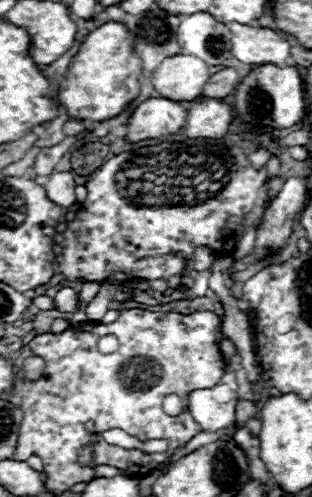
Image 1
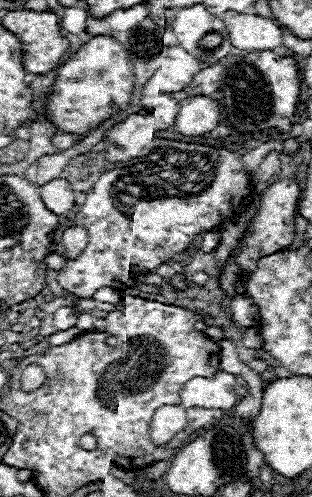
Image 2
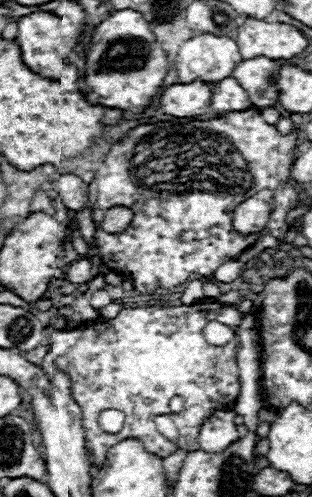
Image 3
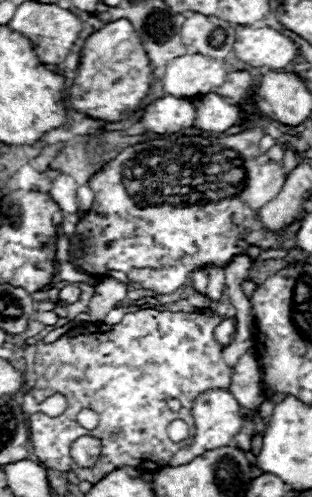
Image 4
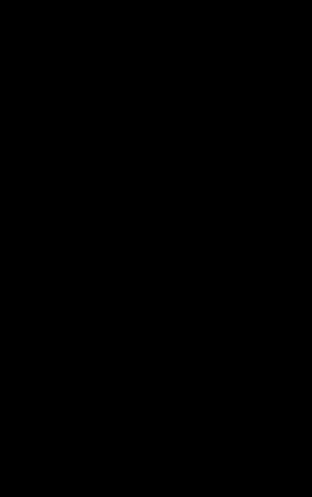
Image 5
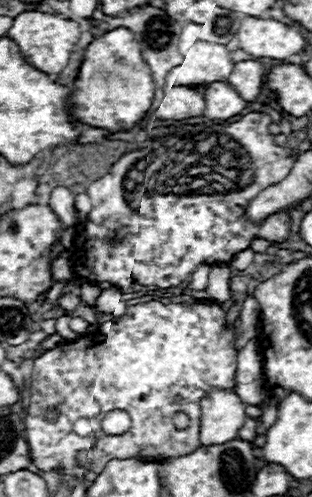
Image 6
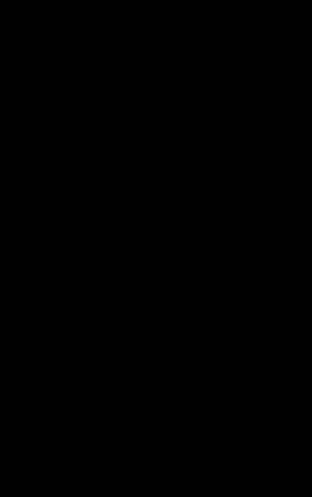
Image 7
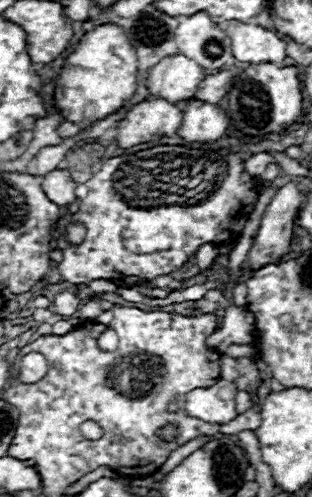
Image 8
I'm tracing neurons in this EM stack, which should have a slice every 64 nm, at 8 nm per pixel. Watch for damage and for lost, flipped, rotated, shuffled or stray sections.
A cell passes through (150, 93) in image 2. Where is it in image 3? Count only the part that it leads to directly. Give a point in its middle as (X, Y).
(209, 58)

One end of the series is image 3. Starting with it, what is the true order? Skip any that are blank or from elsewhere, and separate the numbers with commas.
3, 6, 4, 1, 8, 2

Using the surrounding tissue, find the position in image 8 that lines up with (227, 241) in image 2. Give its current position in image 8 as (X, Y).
(226, 251)

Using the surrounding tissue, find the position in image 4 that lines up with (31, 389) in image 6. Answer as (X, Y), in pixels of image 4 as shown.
(34, 380)

